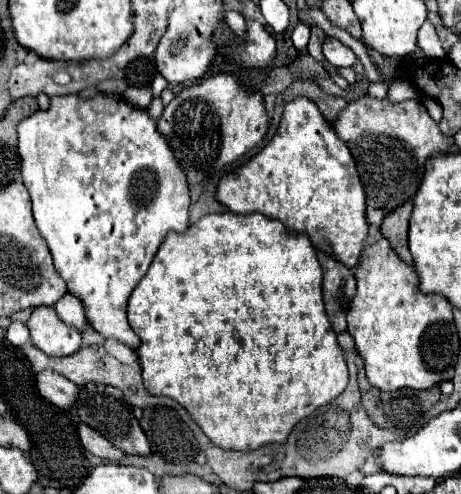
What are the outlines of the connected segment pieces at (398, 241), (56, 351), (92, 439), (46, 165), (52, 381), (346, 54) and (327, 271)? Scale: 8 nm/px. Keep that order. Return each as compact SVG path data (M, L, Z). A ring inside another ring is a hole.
M406 202L402 206L398 206L394 212L390 212L390 216L386 216L386 220L382 222L382 236L392 244L392 248L396 250L396 254L406 260L406 264L414 264L410 250L408 250L408 220L412 214L412 202Z
M52 306L34 308L26 322L32 342L50 356L70 356L78 352L82 338L76 328L64 324Z
M80 424L80 426L78 426L78 434L80 434L82 446L84 446L90 454L94 454L94 456L98 456L98 458L102 458L102 460L116 462L116 460L120 460L120 458L124 456L122 450L114 448L102 434L98 434L96 430L92 430L92 428L86 426L86 424Z
M98 92L92 98L80 98L78 94L68 94L68 96L52 96L48 110L38 110L38 112L34 112L32 116L28 116L26 120L22 120L18 124L18 152L20 152L20 160L22 160L22 170L20 170L22 182L28 188L30 198L34 198L34 210L32 210L34 212L34 220L36 220L36 226L38 226L42 238L46 240L46 244L48 244L48 248L50 248L50 252L54 256L56 272L68 284L68 292L82 302L84 312L86 312L86 318L88 318L90 326L98 334L102 334L102 336L114 336L120 342L124 342L126 346L130 346L132 350L136 350L140 346L140 338L134 334L134 330L130 328L130 324L126 320L126 302L128 302L132 290L136 288L136 284L144 278L144 274L146 274L152 258L156 256L162 240L166 238L166 234L170 230L174 230L174 232L186 232L188 226L190 226L190 222L188 222L190 186L186 184L186 172L182 172L182 168L178 168L178 160L174 160L174 152L170 152L170 146L168 146L166 136L162 136L158 132L156 120L148 114L148 110L134 108L120 94L104 94L104 92ZM144 172L148 172L148 182L158 182L156 184L156 192L150 194L150 198L146 198L140 192L140 186L138 184L134 184L134 188L132 188L134 176L136 174L144 174Z
M42 370L36 374L36 388L42 398L52 402L58 408L70 410L78 396L78 386L60 376L54 370Z
M326 38L324 40L324 56L334 68L354 66L354 62L356 62L354 52L348 46L344 46L340 40L336 40L336 38Z
M318 252L318 260L324 272L324 282L322 282L322 292L324 292L324 304L326 304L326 314L332 322L334 332L344 332L346 330L346 314L348 314L348 304L350 298L356 292L356 280L350 268L344 264L336 262L334 258Z

